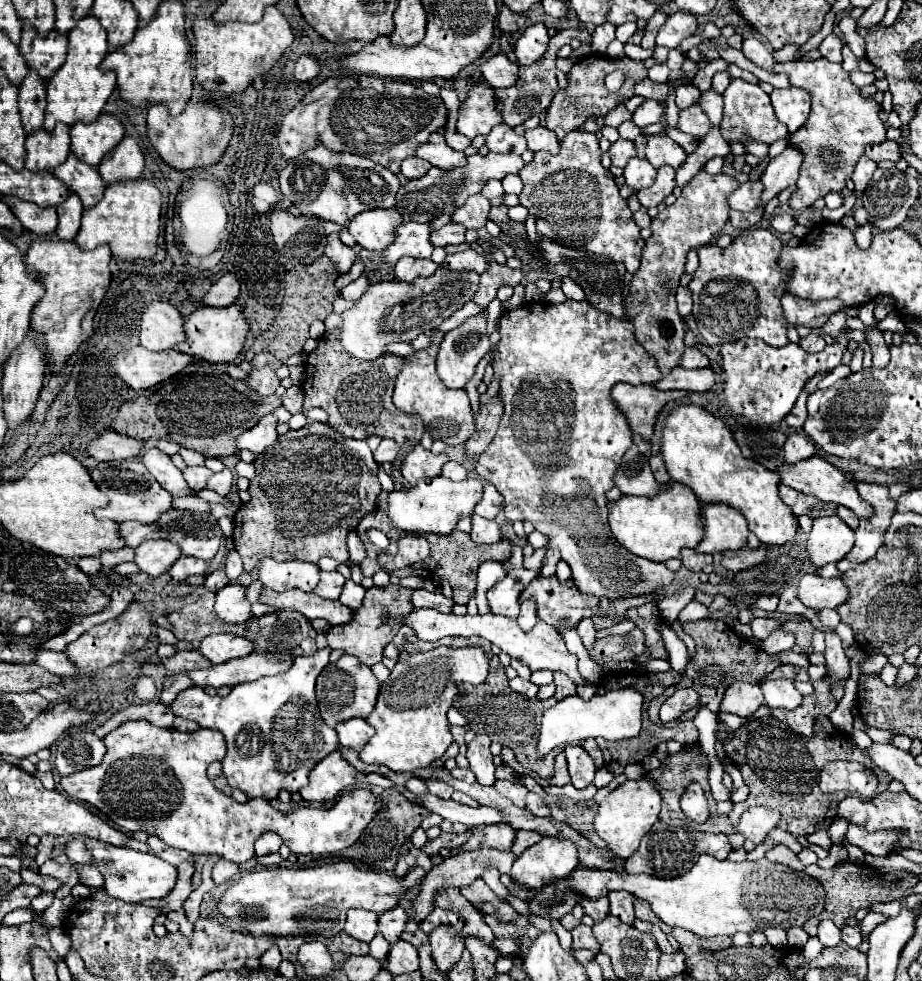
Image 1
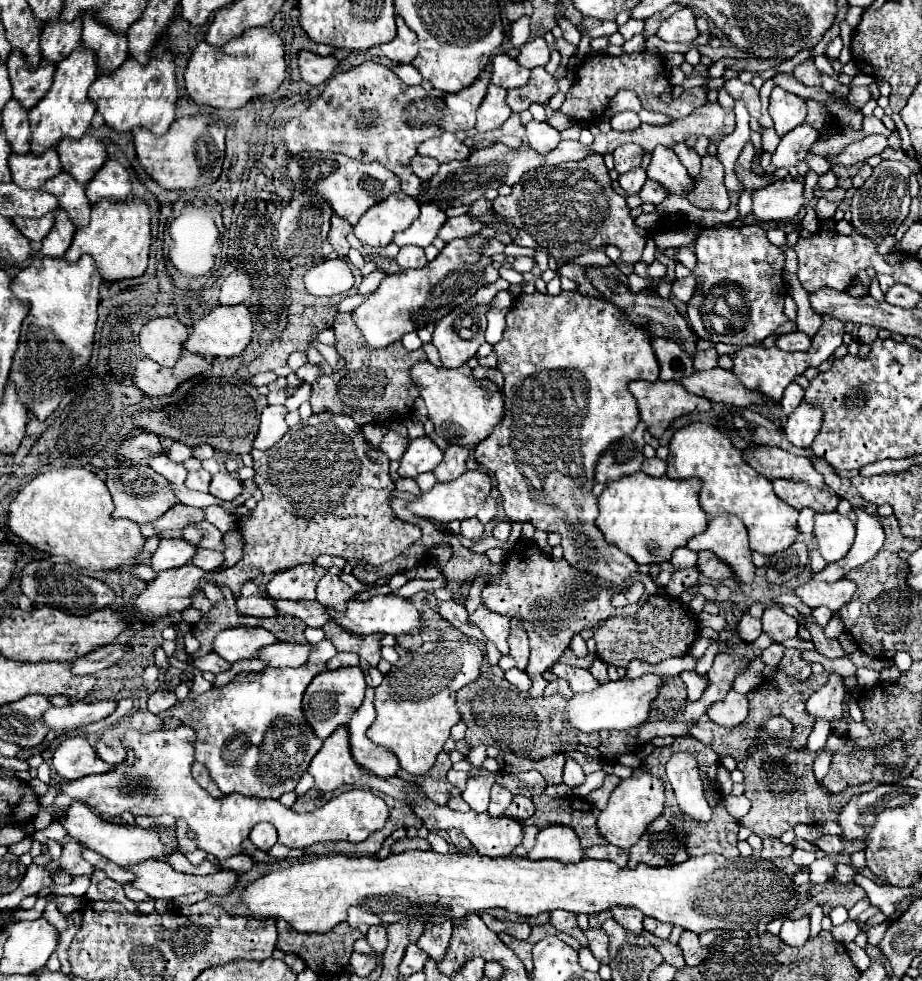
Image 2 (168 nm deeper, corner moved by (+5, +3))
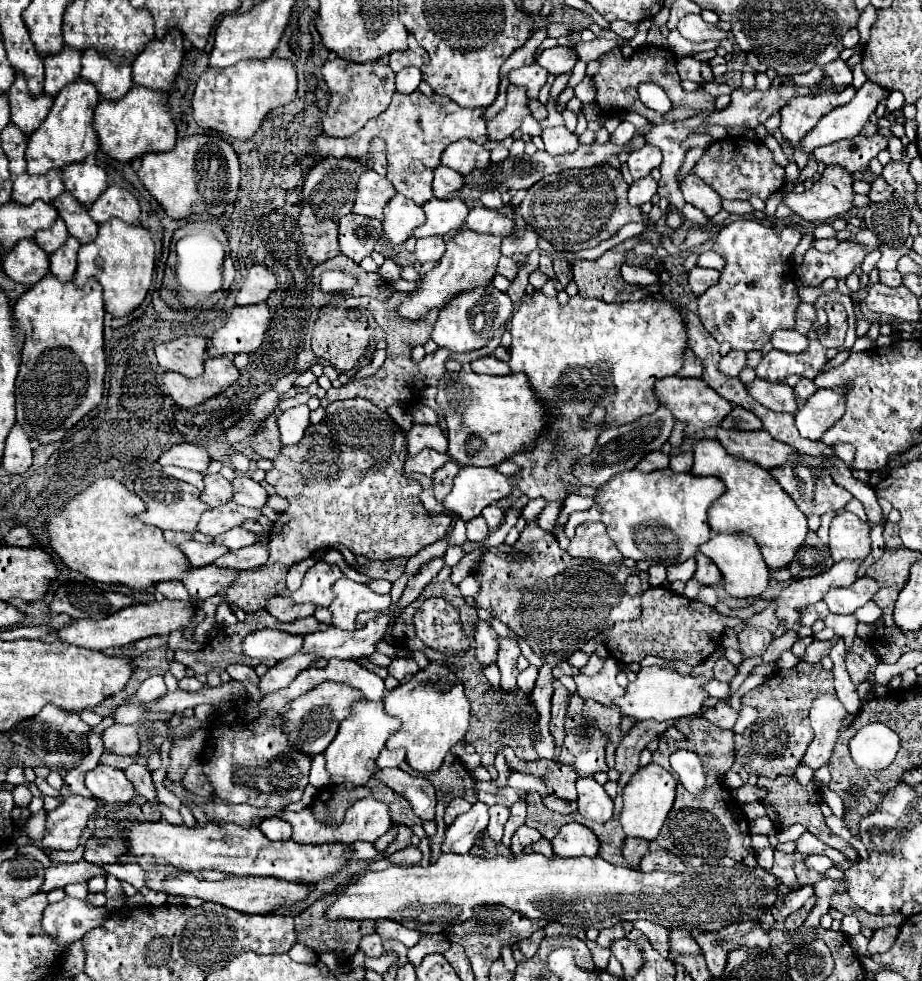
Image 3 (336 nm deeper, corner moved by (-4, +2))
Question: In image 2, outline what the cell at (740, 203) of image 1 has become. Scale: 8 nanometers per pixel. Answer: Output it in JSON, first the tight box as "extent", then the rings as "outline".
{"extent":[753,180,817,220],"outline":[[[779,180],[767,188],[753,192],[753,216],[769,220],[789,220],[799,214],[803,206],[815,206],[817,198],[805,200],[805,182]]]}

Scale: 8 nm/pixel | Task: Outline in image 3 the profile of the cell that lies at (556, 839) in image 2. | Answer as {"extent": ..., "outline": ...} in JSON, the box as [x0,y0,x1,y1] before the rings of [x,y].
{"extent":[552,823,598,857],"outline":[[[568,823],[560,827],[556,837],[552,839],[552,851],[558,857],[594,857],[598,855],[598,839],[596,835],[580,823]]]}

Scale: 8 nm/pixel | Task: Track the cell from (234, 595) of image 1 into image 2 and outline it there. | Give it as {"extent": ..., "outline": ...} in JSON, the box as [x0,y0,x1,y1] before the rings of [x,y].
{"extent":[237,582,277,618],"outline":[[[249,582],[241,588],[241,598],[237,600],[237,608],[245,616],[257,618],[273,618],[277,616],[275,600],[261,594],[261,588],[255,582]]]}

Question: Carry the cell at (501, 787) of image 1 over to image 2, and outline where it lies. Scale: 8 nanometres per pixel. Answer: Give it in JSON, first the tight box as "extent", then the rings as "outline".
{"extent":[487,784,513,818],"outline":[[[495,784],[495,786],[491,788],[491,804],[489,804],[487,814],[489,814],[491,818],[501,816],[501,814],[503,814],[503,810],[511,804],[511,798],[513,798],[513,794],[511,794],[507,788],[503,788],[503,786]]]}

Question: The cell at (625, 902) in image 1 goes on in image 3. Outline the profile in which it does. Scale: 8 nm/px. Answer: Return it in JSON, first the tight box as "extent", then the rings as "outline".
{"extent":[632,921,668,957],"outline":[[[634,921],[632,923],[636,929],[640,929],[648,941],[652,943],[652,947],[662,955],[662,957],[668,957],[668,929],[662,927],[662,925],[656,925],[652,921]]]}

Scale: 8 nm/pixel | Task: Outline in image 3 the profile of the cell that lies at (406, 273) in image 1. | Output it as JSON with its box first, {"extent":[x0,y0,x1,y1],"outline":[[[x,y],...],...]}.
{"extent":[414,237,446,263],"outline":[[[426,237],[426,239],[416,241],[414,255],[418,263],[426,263],[426,261],[440,261],[444,251],[446,251],[446,245],[442,237]]]}

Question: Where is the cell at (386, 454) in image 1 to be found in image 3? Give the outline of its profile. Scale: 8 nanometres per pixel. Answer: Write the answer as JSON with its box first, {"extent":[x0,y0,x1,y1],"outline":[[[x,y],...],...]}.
{"extent":[406,425,448,457],"outline":[[[412,425],[412,429],[406,433],[408,455],[414,457],[414,453],[420,453],[426,447],[446,453],[448,441],[446,441],[442,429],[438,425]]]}

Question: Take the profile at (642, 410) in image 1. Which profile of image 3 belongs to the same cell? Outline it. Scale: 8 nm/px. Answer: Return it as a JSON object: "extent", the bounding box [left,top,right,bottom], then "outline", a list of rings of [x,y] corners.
{"extent":[654,377,732,435],"outline":[[[664,377],[654,385],[654,395],[660,405],[666,405],[670,409],[674,421],[686,423],[686,435],[692,435],[696,431],[708,429],[712,425],[720,425],[720,421],[730,413],[732,403],[714,393],[712,387],[708,387],[702,379],[680,379],[680,377]]]}

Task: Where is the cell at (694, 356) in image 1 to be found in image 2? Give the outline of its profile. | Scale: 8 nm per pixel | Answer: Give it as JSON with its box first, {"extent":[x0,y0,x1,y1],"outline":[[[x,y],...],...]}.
{"extent":[693,348,719,370],"outline":[[[711,348],[711,350],[699,350],[697,356],[693,358],[693,364],[695,364],[695,370],[713,370],[717,368],[717,360],[719,360],[719,354],[715,348]]]}

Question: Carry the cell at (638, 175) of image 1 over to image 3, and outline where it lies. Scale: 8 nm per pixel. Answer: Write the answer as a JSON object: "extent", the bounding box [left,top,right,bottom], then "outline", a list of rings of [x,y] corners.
{"extent":[628,175,658,205],"outline":[[[652,175],[634,181],[628,191],[628,203],[630,205],[644,205],[646,201],[650,201],[656,195],[656,187],[658,187],[658,183],[654,181]]]}

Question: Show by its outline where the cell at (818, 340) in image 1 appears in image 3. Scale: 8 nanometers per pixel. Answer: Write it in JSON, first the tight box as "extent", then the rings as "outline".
{"extent":[770,329,808,353],"outline":[[[796,329],[792,331],[776,331],[770,339],[774,349],[784,351],[784,353],[804,353],[808,349],[808,337],[798,333]]]}

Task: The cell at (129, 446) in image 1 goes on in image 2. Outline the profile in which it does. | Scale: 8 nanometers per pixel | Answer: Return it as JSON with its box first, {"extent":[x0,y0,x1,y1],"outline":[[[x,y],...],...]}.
{"extent":[119,432,165,462],"outline":[[[139,432],[139,434],[135,434],[135,438],[129,438],[123,442],[123,446],[119,450],[119,460],[143,462],[157,454],[165,454],[161,438],[151,432]]]}

